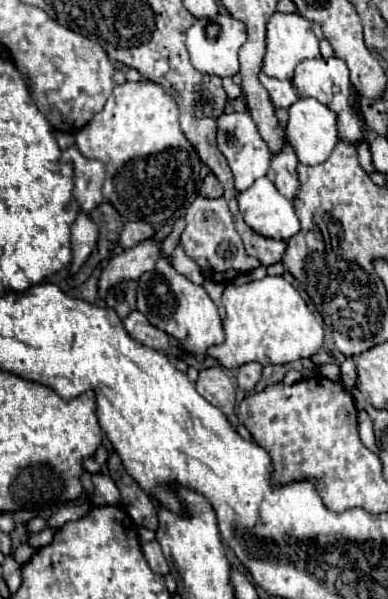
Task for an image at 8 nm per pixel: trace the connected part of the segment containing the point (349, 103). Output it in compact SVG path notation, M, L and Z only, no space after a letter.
M330 57L330 59L308 59L308 61L302 61L296 67L292 83L294 83L294 87L298 87L300 97L314 97L322 105L326 105L330 111L336 113L336 127L338 127L338 139L340 141L346 141L346 143L358 147L358 143L370 139L370 129L362 121L362 113L354 105L356 91L354 91L352 83L350 83L350 71L348 71L348 67L346 67L346 63L342 59Z

